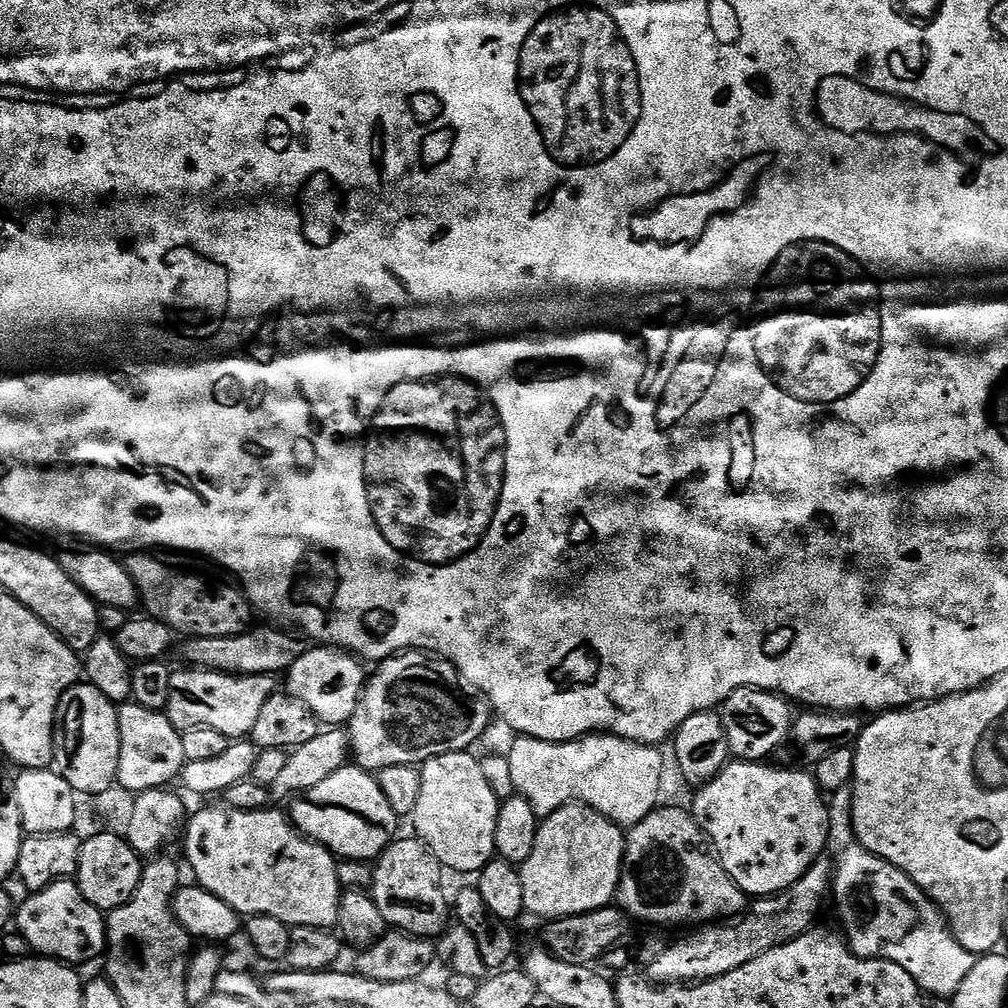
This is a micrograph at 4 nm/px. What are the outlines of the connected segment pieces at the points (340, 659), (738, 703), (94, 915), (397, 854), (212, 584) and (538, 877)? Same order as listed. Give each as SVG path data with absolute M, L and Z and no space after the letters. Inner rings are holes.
M312 646L290 666L286 691L316 715L324 726L344 726L351 720L366 687L365 665L357 657L327 646Z
M757 688L734 690L734 694L730 694L718 709L729 753L740 762L767 761L792 729L794 711L791 707L793 705L783 695L774 692L763 692Z
M75 879L59 880L41 892L33 892L16 910L14 928L24 937L37 957L59 960L69 966L81 966L87 960L105 955L108 929L105 913L84 897Z
M411 839L393 840L375 861L370 895L389 929L421 938L439 938L450 924L450 900L444 897L446 872L427 846L419 839Z
M140 560L131 566L130 573L136 584L139 603L142 608L144 604L148 611L145 613L173 633L181 632L181 637L214 640L241 636L249 631L253 623L253 605L249 604L243 591L231 583L219 584L216 580L207 580L206 577L195 576L192 572L179 572L158 560Z
M567 804L557 812L543 817L540 820L534 850L530 858L526 858L526 862L519 865L525 909L551 922L561 920L564 916L577 916L609 907L615 901L620 872L624 868L625 839L626 832L621 825L607 820L600 812L587 808L584 804Z

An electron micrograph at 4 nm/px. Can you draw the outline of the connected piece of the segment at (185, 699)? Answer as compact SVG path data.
M184 670L172 672L166 715L182 734L195 728L209 728L235 742L251 737L254 721L266 700L278 691L275 676L226 676L221 672Z

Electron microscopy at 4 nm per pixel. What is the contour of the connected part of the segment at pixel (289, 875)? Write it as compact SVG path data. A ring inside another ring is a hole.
M227 806L219 807L198 813L186 824L188 837L184 840L184 848L188 851L188 864L196 875L195 883L210 894L222 898L222 902L229 904L244 918L269 916L287 924L289 929L335 929L342 895L340 879L336 873L337 857L321 844L301 836L285 813L283 816L273 810L243 812Z

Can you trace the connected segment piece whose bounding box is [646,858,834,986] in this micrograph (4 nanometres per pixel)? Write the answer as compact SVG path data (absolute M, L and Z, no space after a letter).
M828 858L815 860L810 870L806 870L806 874L802 874L802 878L798 878L798 882L791 884L785 892L753 899L747 911L735 922L700 926L693 931L696 933L689 940L669 943L664 953L647 965L647 979L661 986L691 986L697 982L713 980L722 974L730 974L730 970L738 970L738 966L746 966L746 962L754 962L754 958L766 954L766 950L782 946L809 931L815 925L812 923L815 922L824 899L827 896L829 899L833 884L833 861L828 861Z

